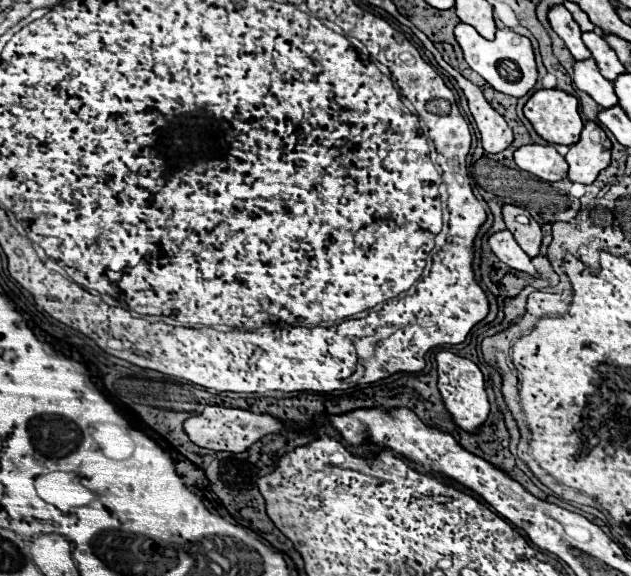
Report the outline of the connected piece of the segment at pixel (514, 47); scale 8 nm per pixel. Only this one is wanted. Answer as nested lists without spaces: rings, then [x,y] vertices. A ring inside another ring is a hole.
[[[462,21],[454,27],[454,35],[458,45],[464,51],[464,59],[468,67],[474,69],[480,77],[484,77],[496,91],[512,95],[512,97],[522,97],[534,87],[536,63],[534,63],[534,53],[532,53],[532,45],[528,37],[512,29],[498,29],[496,37],[488,41],[474,27],[468,27],[468,23],[462,23]]]

